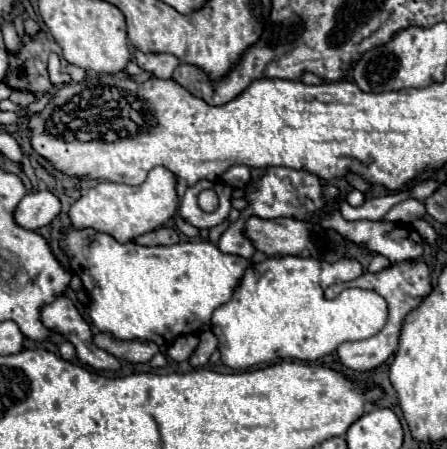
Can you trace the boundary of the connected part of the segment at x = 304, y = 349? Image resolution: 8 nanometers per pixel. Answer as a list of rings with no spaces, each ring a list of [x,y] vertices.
[[[281,256],[281,258],[265,258],[261,262],[251,264],[245,270],[231,300],[219,306],[211,318],[211,330],[219,340],[221,362],[235,370],[247,370],[249,366],[277,360],[315,362],[327,354],[333,354],[341,342],[365,340],[375,336],[387,322],[387,302],[377,292],[349,288],[343,290],[333,300],[325,300],[323,296],[323,290],[329,284],[347,282],[357,276],[361,276],[361,264],[351,258],[327,264],[309,256]]]

